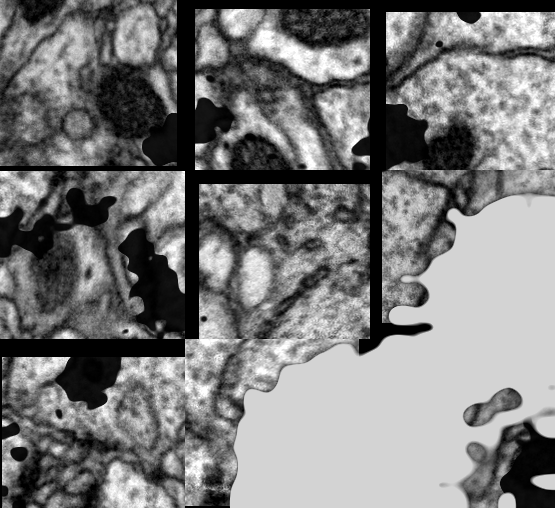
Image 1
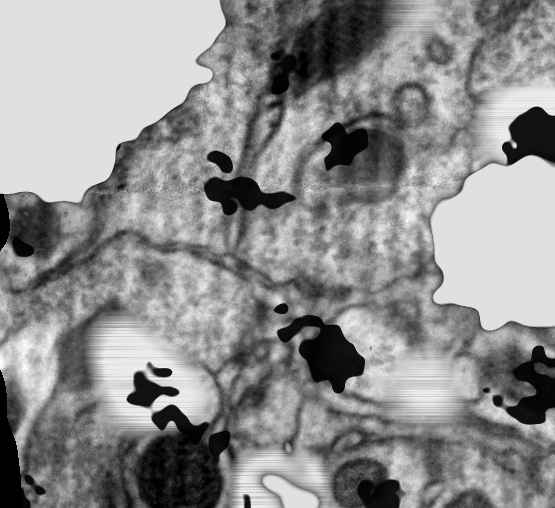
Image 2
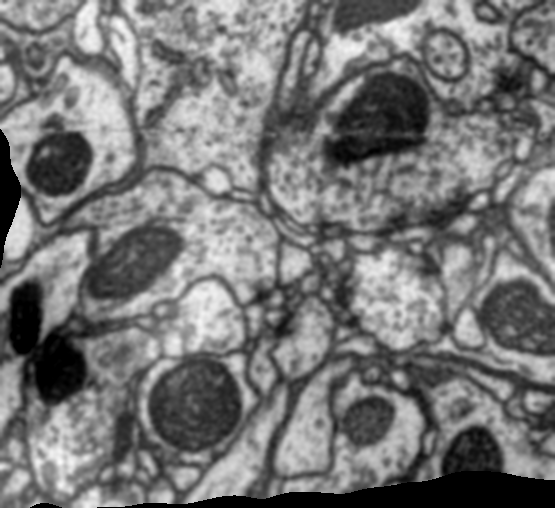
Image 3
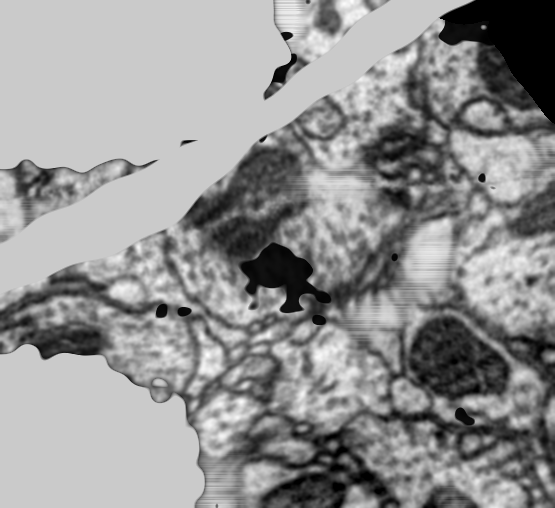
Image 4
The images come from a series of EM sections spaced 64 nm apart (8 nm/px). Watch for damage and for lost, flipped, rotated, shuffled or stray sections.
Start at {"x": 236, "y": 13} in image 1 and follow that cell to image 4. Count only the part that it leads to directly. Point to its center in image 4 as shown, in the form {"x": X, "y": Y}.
{"x": 408, "y": 399}

